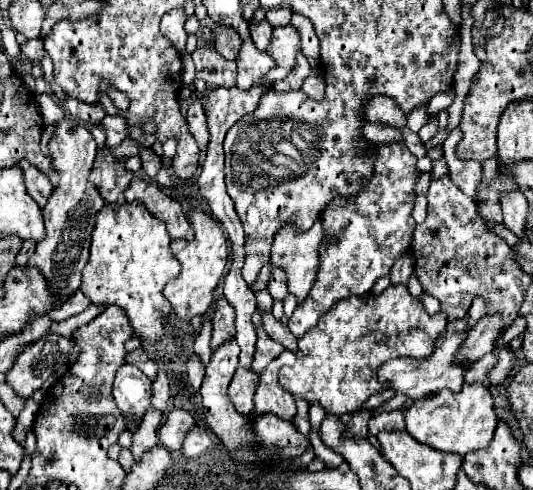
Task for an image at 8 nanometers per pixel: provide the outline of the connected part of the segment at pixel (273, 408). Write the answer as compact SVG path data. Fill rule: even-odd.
M284 350L274 362L268 364L264 372L260 372L258 388L254 394L254 414L276 414L284 420L292 420L296 416L296 402L292 394L288 394L280 384L278 384L278 370L284 364L294 364L296 356L290 350Z

